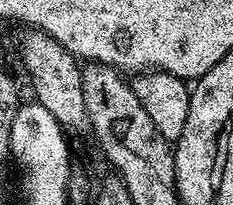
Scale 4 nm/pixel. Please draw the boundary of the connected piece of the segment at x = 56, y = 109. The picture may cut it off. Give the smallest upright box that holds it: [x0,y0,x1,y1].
[21,31,90,133]

